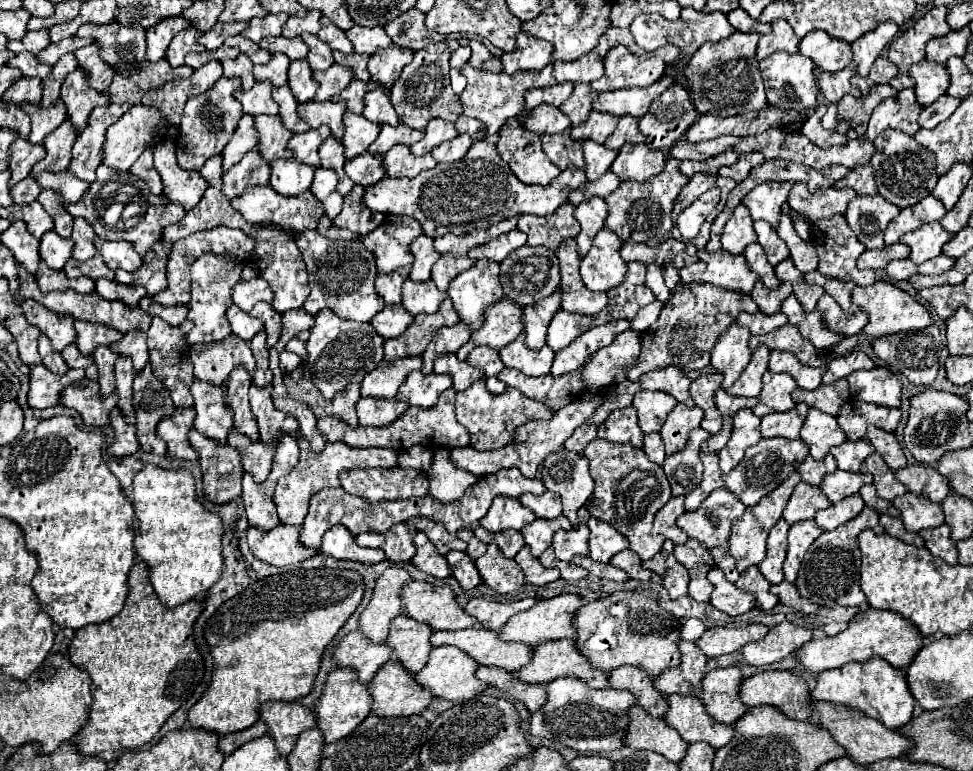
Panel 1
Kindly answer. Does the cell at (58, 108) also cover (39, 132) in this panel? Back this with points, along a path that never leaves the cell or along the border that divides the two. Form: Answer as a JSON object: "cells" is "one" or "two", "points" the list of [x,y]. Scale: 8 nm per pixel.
{"cells":"one","points":[[48,126]]}

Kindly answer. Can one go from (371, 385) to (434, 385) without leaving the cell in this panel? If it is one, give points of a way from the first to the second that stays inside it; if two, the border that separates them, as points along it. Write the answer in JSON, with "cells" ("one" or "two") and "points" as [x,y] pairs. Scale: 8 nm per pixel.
{"cells":"two","points":[[395,399],[398,390],[402,387],[402,384],[405,384],[406,380],[409,379],[409,375],[412,374],[412,372],[421,370]]}

